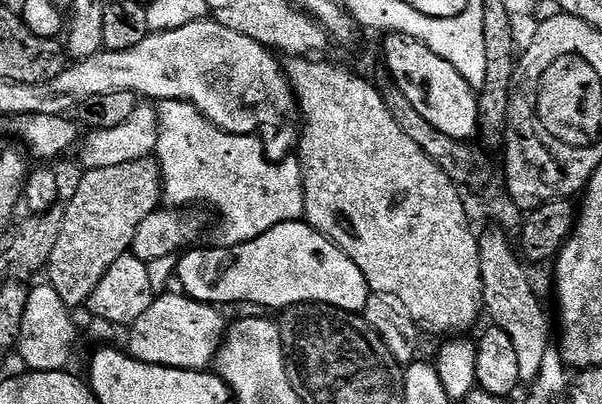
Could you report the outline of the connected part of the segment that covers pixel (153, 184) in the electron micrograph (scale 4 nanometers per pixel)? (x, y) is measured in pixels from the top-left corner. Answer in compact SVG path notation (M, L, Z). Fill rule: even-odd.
M156 159L90 168L84 174L86 176L78 182L69 205L63 208L59 242L55 242L55 250L51 250L47 265L48 283L53 285L61 301L73 310L90 299L107 270L130 251L139 222L159 208L159 165Z

